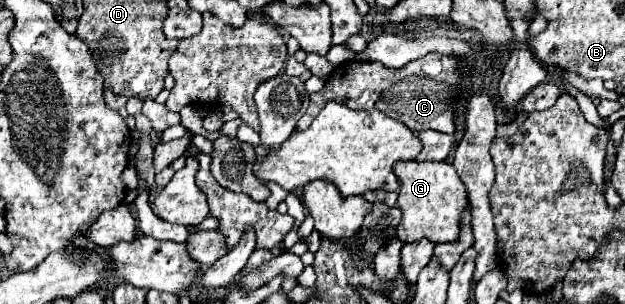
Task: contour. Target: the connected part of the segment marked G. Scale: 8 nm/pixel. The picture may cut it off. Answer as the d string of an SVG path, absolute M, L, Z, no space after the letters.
M399 161L395 163L395 175L399 177L399 199L397 207L403 211L397 237L403 243L419 241L427 237L433 243L451 243L459 237L459 217L465 211L469 199L467 191L451 163L417 163Z

